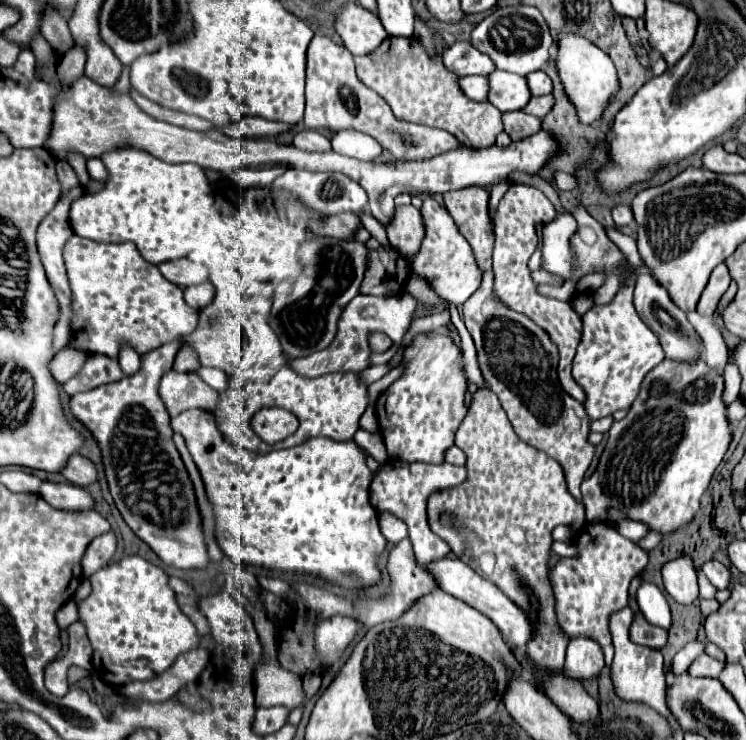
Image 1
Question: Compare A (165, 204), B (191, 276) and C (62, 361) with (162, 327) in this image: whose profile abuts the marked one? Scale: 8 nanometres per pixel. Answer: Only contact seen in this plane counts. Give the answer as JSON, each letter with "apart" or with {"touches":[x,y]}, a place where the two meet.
{"A":{"touches":[119,242]},"B":{"touches":[166,278]},"C":{"touches":[77,349]}}

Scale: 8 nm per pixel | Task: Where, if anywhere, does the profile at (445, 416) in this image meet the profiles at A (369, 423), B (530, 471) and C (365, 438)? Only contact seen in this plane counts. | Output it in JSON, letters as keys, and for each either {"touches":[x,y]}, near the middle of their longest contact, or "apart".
{"A":{"touches":[377,418]},"B":{"touches":[459,425]},"C":{"touches":[384,444]}}

